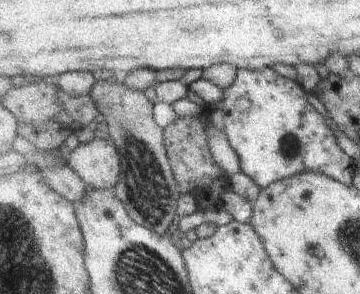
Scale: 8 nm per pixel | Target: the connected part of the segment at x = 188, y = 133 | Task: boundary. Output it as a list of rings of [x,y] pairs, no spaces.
[[[207,103],[200,106],[202,112],[198,115],[179,117],[172,125],[164,128],[164,143],[168,150],[168,157],[172,164],[172,171],[183,193],[193,195],[197,202],[197,211],[223,210],[221,194],[231,191],[230,176],[213,156],[209,137],[210,109]]]

